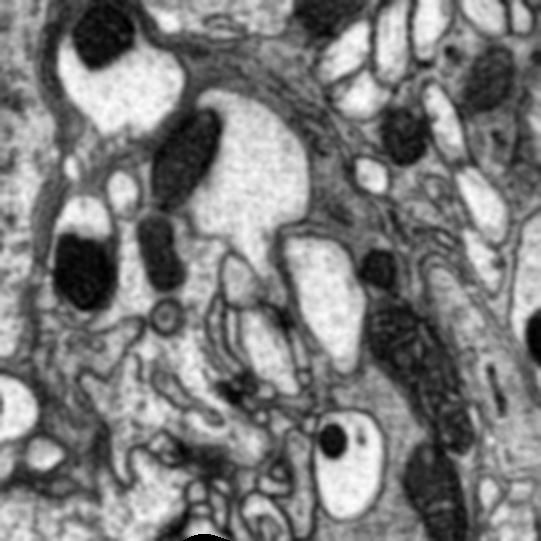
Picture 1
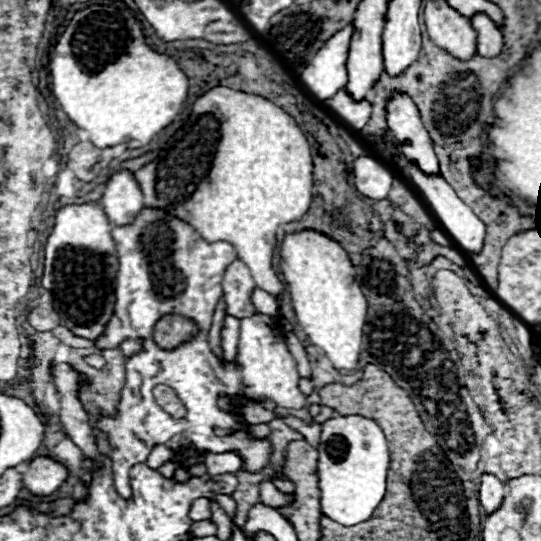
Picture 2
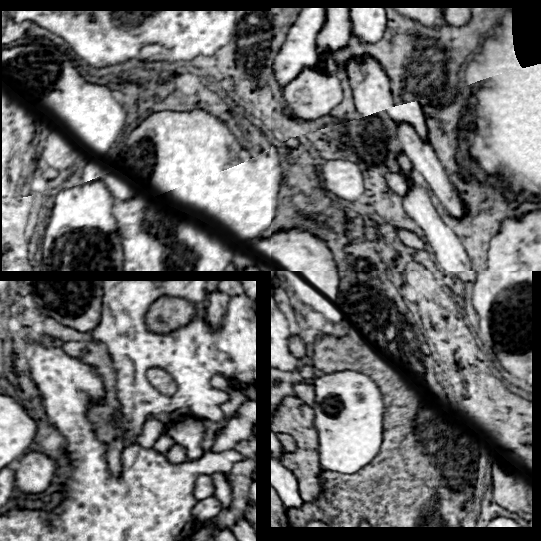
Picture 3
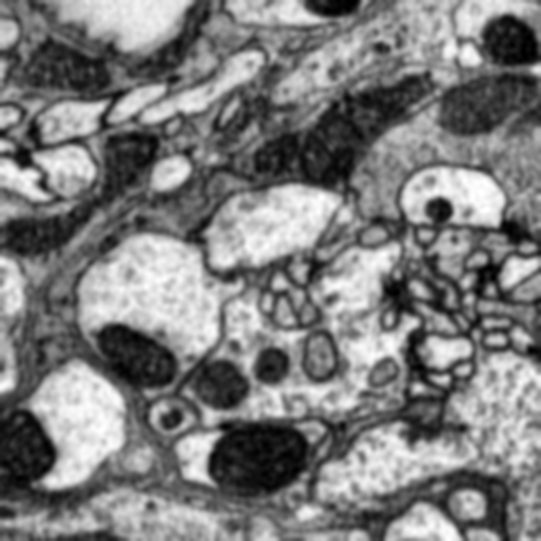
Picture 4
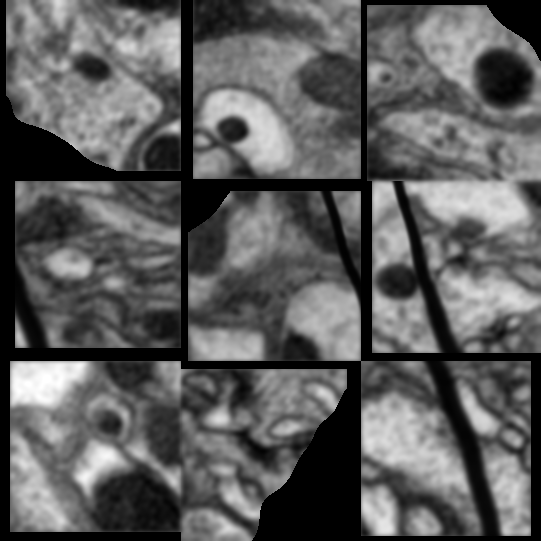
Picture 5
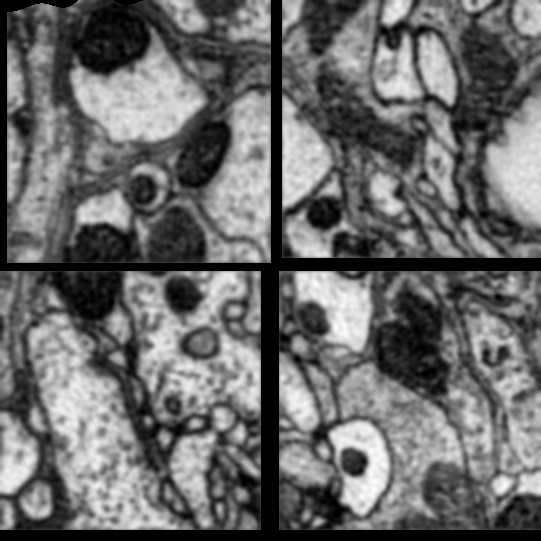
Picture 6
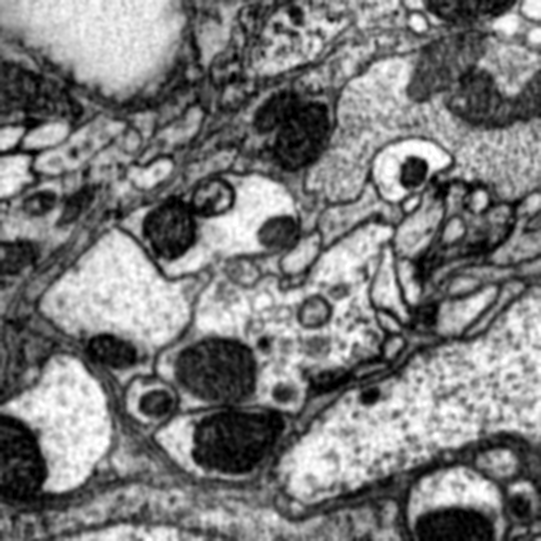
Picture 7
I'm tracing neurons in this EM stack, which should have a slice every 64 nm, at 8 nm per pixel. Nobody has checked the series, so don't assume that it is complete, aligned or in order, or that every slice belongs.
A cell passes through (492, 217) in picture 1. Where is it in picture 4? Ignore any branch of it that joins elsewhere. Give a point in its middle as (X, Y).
(126, 106)

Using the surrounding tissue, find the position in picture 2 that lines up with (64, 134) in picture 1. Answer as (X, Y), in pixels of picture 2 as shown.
(59, 151)

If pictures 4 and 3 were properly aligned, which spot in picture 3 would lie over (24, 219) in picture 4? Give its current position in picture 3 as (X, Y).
(267, 42)

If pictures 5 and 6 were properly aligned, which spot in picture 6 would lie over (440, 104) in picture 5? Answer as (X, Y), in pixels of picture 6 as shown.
(515, 329)

